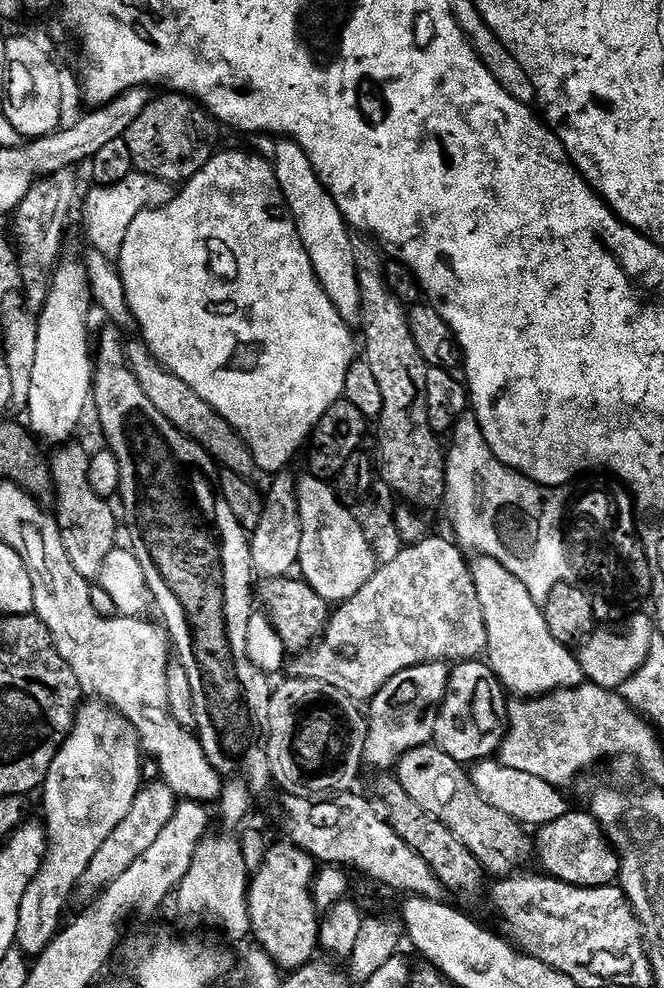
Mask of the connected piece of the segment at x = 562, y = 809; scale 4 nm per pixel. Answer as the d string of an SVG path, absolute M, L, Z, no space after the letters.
M497 759L477 761L470 775L475 788L492 806L502 810L504 814L508 814L525 827L539 828L542 825L548 825L564 817L570 810L570 804L557 785L546 782L536 774L511 769Z

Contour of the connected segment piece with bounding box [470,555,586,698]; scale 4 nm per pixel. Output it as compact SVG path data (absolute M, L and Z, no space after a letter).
M477 555L471 561L470 567L474 586L478 590L478 602L482 602L482 614L486 618L486 663L505 689L516 698L535 698L544 696L547 692L557 692L560 688L576 688L579 684L585 683L577 653L569 645L558 642L554 634L550 634L543 607L536 604L534 598L530 598L530 590L526 590L526 586L522 586L522 582L518 582L518 578L514 578L514 574L510 574L510 570L502 566L502 562L489 556Z

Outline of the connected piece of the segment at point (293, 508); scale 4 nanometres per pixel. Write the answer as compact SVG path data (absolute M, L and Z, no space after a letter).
M288 470L275 473L271 477L272 485L266 488L264 513L256 528L251 529L252 566L257 577L264 580L278 580L289 575L288 572L300 562L300 547L304 531L300 525L300 510L296 501L297 477Z

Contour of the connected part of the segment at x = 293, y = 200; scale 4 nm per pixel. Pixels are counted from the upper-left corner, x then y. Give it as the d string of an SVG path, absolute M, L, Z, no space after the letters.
M280 138L275 143L274 167L278 186L288 208L292 211L292 220L302 238L306 254L310 254L310 262L314 266L322 290L326 290L330 302L334 302L338 314L349 326L359 325L364 311L360 305L362 290L358 284L354 236L350 231L350 225L338 210L332 195L324 189L324 183L318 178L310 158L306 158L306 150L302 150L302 146L298 146L296 140Z

